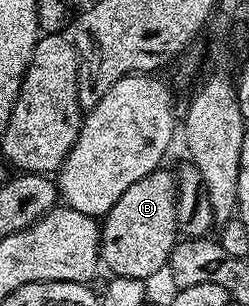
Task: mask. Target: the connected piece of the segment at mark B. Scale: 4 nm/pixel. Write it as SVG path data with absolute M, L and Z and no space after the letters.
M161 167L150 175L142 175L138 183L126 187L126 191L122 191L122 199L118 199L118 203L114 203L114 207L110 207L110 211L104 214L100 226L100 260L103 268L109 269L109 274L144 281L167 266L168 256L177 240L176 174L171 168Z

